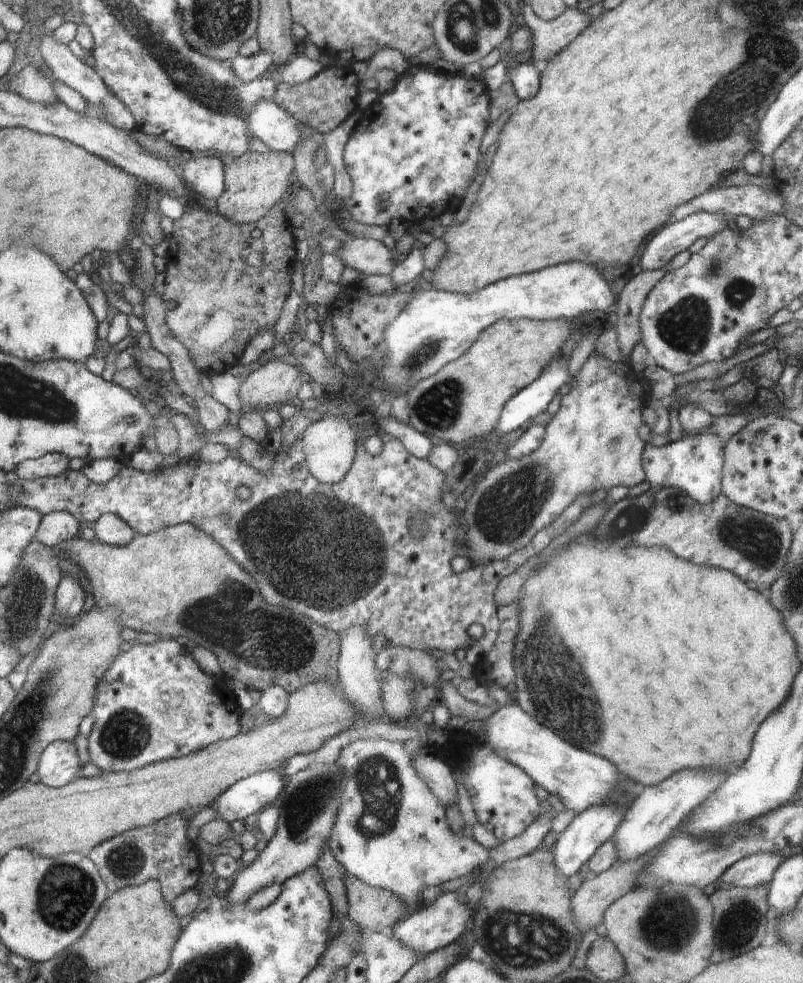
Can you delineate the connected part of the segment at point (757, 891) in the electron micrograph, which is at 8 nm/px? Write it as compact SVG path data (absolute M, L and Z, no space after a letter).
M768 885L753 887L726 886L716 888L716 892L710 894L710 902L714 906L714 944L722 950L724 956L734 959L740 955L746 955L757 946L760 946L767 938L766 916L768 916L769 904L767 901Z

